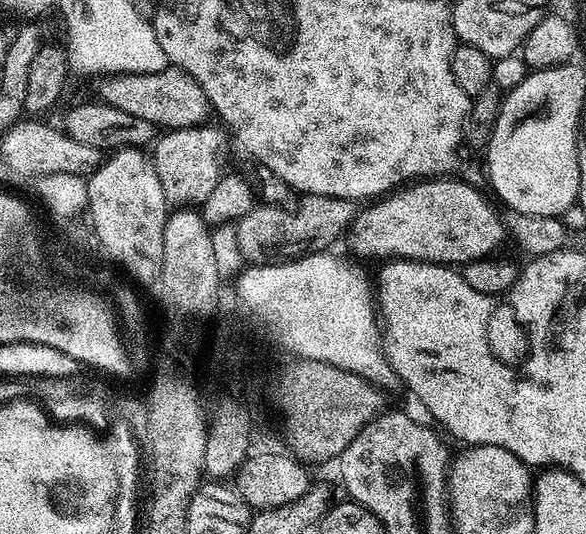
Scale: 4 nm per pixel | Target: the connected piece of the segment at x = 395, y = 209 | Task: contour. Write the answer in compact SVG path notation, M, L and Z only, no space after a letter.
M441 176L417 180L365 205L368 207L357 213L346 235L346 243L357 254L355 257L425 264L467 264L495 255L500 241L506 238L501 217L474 187L454 179Z

